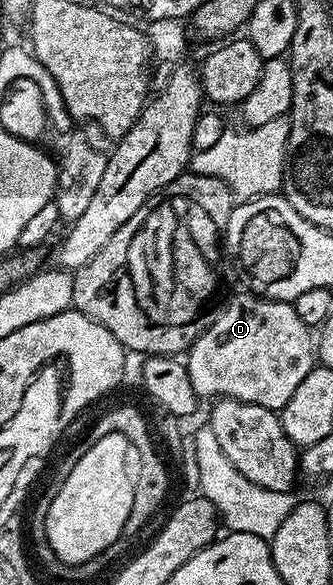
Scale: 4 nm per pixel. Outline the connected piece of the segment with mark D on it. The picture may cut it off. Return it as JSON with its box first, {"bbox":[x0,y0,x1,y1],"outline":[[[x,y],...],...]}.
{"bbox":[184,291,316,411],"outline":[[[249,291],[241,292],[213,314],[210,326],[190,344],[184,357],[188,379],[192,379],[192,387],[200,399],[231,397],[244,403],[256,403],[260,407],[280,411],[286,406],[288,399],[292,399],[292,391],[300,387],[304,375],[314,369],[316,341],[312,336],[311,326],[304,324],[300,315],[296,315],[291,302],[269,301],[267,297],[257,296]]]}

